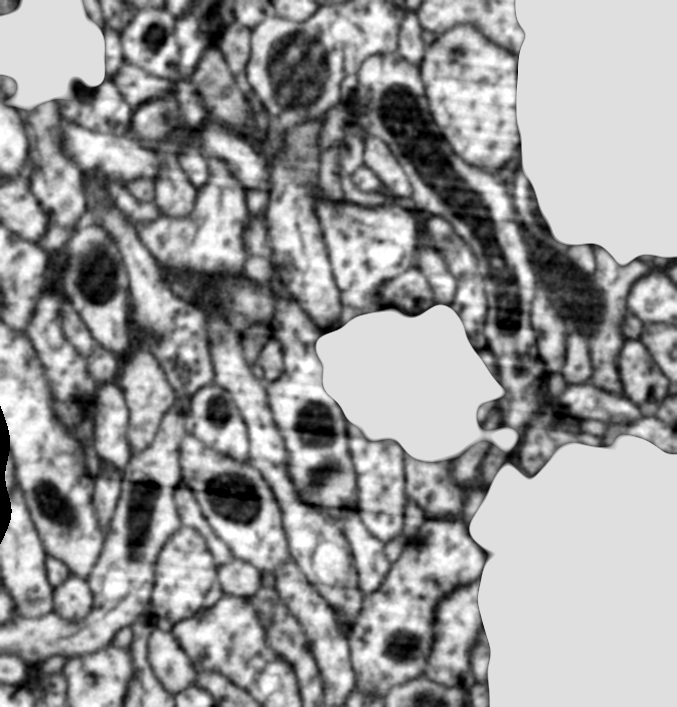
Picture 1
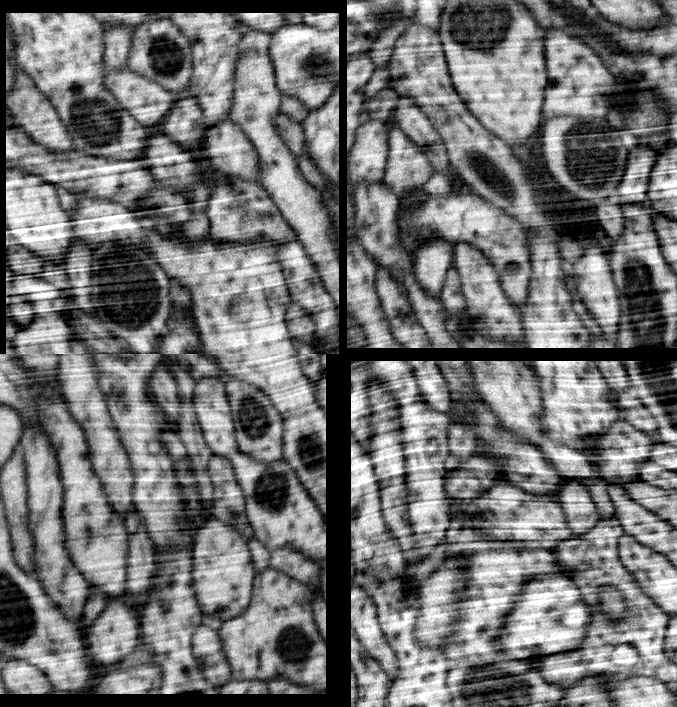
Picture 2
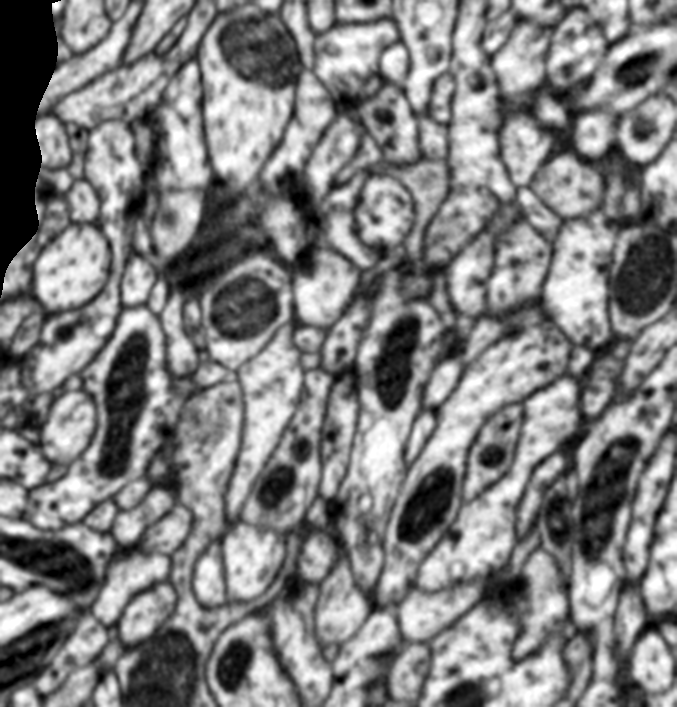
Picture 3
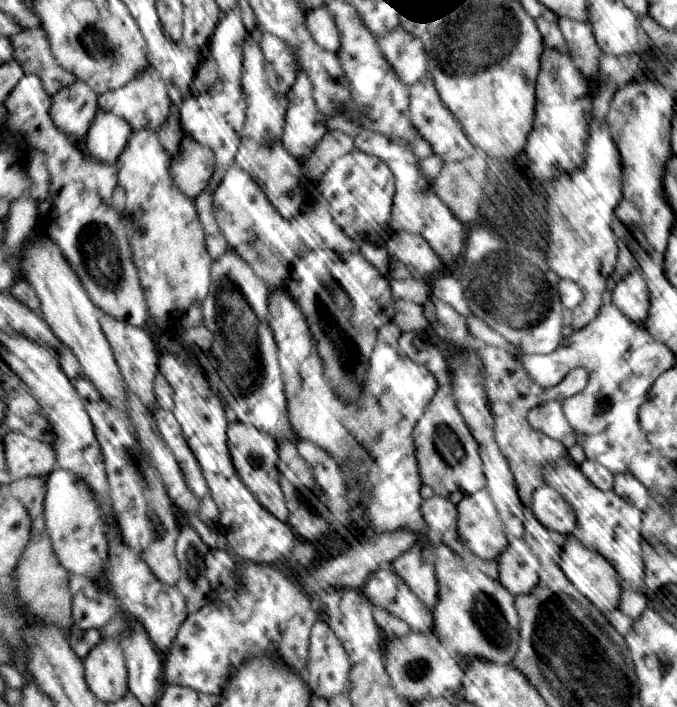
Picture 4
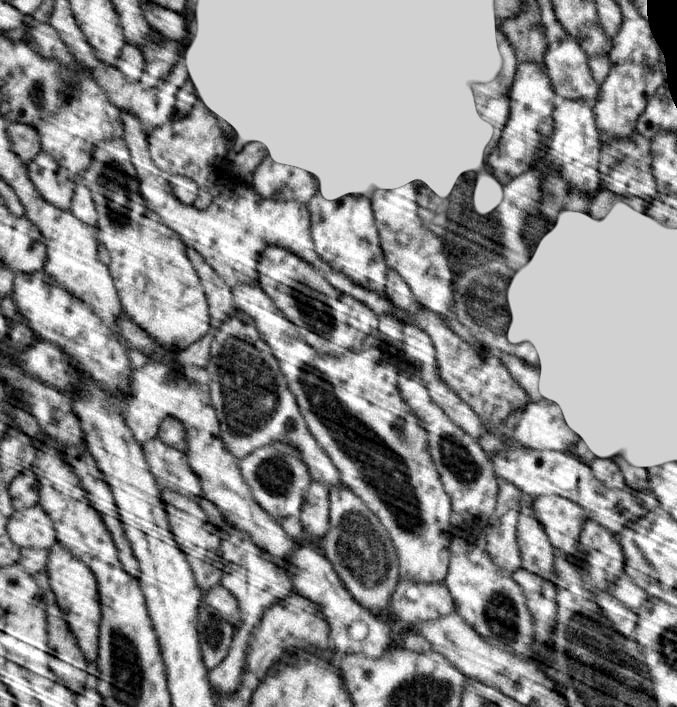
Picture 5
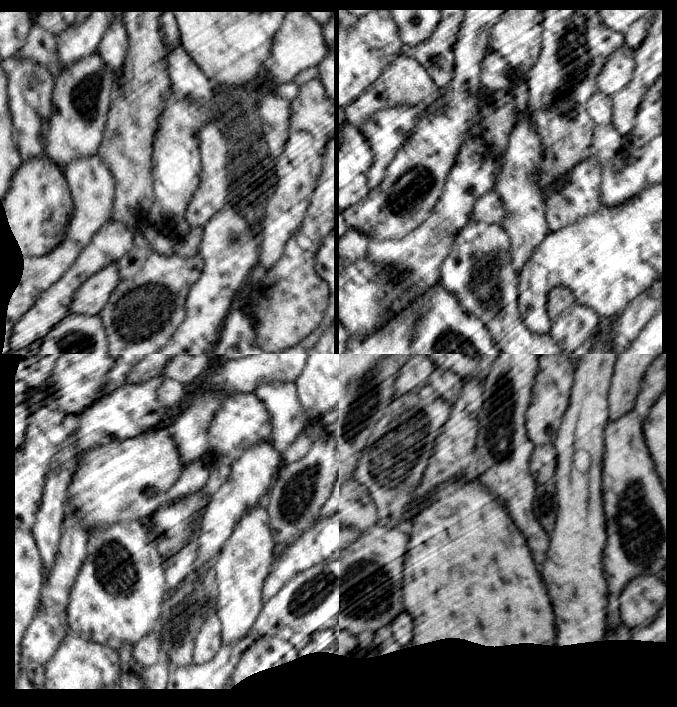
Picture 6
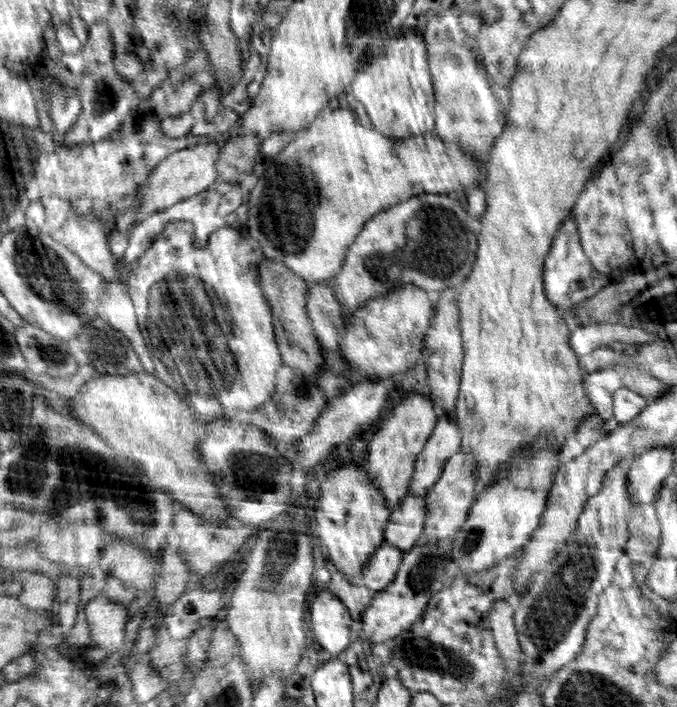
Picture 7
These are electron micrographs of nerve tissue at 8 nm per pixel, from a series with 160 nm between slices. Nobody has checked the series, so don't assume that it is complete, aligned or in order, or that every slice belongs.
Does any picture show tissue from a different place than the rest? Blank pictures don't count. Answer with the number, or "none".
7

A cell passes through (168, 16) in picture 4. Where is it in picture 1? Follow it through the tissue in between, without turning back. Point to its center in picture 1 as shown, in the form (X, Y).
(148, 43)

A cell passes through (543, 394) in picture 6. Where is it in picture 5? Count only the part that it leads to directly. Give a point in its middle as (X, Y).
(199, 539)

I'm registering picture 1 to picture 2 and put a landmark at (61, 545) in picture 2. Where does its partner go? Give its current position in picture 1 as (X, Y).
(32, 538)

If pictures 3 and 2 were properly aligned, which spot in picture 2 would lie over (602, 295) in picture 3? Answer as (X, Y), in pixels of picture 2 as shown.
(173, 294)

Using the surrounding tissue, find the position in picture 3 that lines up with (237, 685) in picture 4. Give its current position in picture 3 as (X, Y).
(508, 705)

